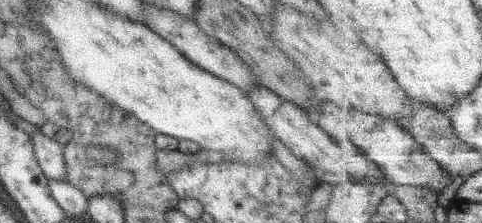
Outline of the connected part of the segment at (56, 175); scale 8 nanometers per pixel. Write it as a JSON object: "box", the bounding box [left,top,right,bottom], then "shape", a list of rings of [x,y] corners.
{"box":[29,129,67,181],"shape":[[[41,129],[29,136],[33,140],[33,151],[37,157],[38,165],[43,170],[49,181],[66,181],[67,165],[63,157],[65,144],[57,143],[41,133]]]}

